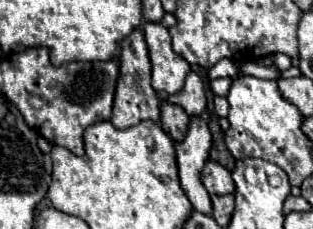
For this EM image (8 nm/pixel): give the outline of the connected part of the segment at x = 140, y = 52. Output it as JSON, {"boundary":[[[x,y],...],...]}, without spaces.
{"boundary":[[[139,27],[133,29],[133,33],[121,41],[117,61],[119,61],[119,79],[117,79],[117,87],[115,87],[111,123],[117,129],[127,129],[145,119],[159,121],[161,101],[159,101],[159,95],[155,93],[155,89],[151,87],[151,63],[149,63],[149,53],[147,53],[147,45],[145,45],[145,35]]]}

